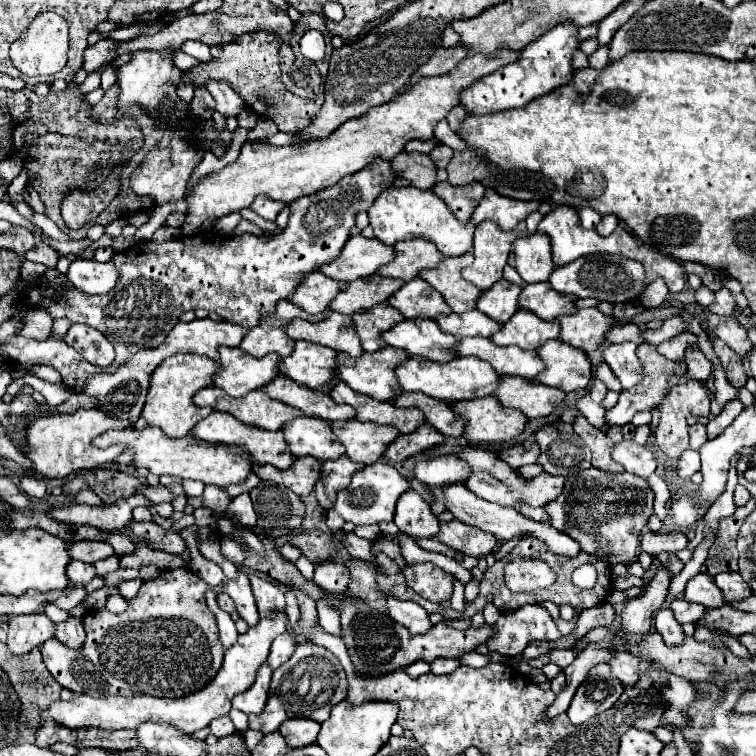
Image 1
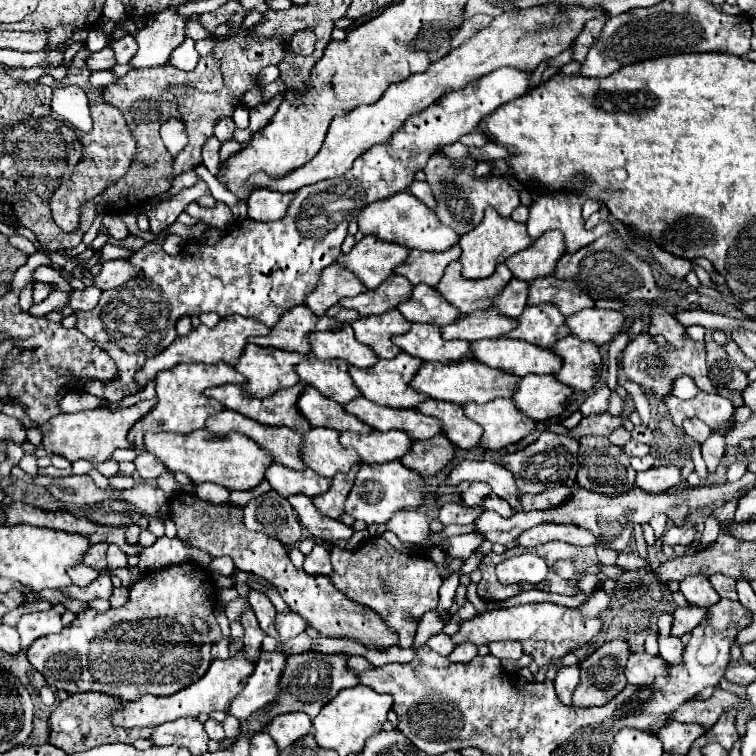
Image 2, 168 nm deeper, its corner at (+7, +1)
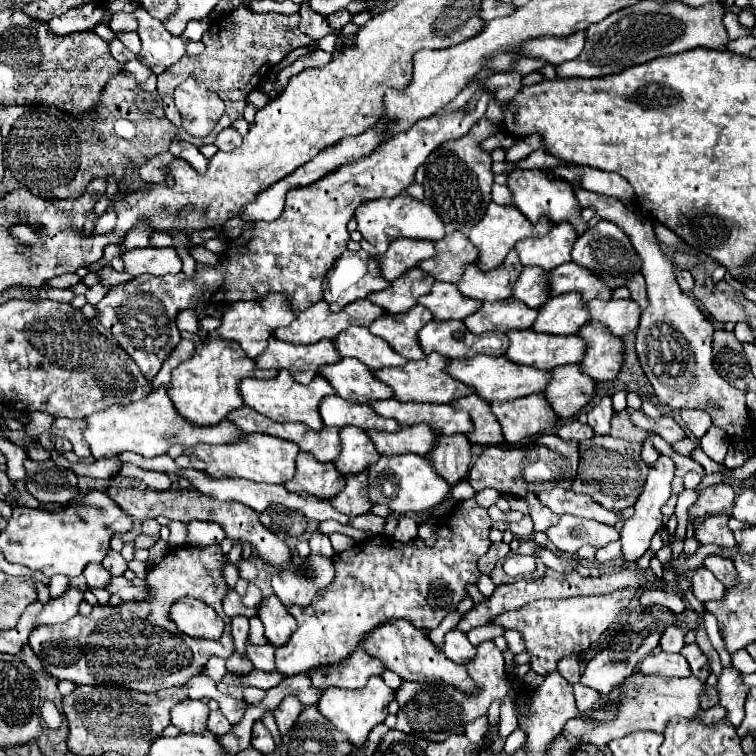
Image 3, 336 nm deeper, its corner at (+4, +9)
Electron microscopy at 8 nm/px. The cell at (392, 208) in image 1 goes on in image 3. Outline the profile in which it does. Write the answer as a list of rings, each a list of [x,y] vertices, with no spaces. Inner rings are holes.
[[[401,193],[391,199],[375,199],[375,201],[363,201],[357,211],[357,229],[361,235],[377,247],[377,251],[385,251],[391,239],[397,237],[409,237],[409,239],[427,239],[427,241],[439,241],[445,237],[445,223],[439,219],[439,215],[427,207],[425,201],[413,199],[407,193]]]

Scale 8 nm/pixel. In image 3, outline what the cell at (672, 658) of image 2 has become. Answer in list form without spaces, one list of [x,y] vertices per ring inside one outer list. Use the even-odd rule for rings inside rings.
[[[697,643],[683,645],[681,655],[687,659],[687,663],[689,663],[689,667],[691,667],[691,673],[693,673],[697,679],[707,679],[707,675],[709,675],[709,671],[707,671],[707,657],[705,657],[703,651],[697,647]]]

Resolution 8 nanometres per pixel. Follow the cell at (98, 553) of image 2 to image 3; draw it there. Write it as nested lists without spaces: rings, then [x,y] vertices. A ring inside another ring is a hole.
[[[109,549],[105,559],[101,561],[101,565],[111,573],[111,575],[123,575],[123,571],[127,569],[127,561],[123,559],[123,555],[119,551]]]

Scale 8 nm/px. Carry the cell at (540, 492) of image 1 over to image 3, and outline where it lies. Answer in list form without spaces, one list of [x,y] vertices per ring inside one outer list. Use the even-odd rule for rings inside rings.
[[[553,487],[551,491],[543,491],[537,497],[543,505],[547,505],[557,515],[569,513],[569,515],[577,515],[577,517],[583,517],[583,519],[593,519],[593,521],[607,523],[607,525],[617,523],[617,513],[607,511],[605,507],[599,507],[599,503],[595,503],[589,495],[575,493],[573,489]]]

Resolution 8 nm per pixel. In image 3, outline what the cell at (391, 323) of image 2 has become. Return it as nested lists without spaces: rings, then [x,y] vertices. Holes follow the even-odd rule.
[[[415,305],[405,313],[385,313],[379,319],[375,319],[367,329],[373,335],[379,335],[387,343],[391,343],[391,347],[395,347],[395,351],[405,359],[423,359],[425,353],[421,351],[415,335],[423,327],[423,323],[431,319],[431,311],[427,311],[421,305]]]

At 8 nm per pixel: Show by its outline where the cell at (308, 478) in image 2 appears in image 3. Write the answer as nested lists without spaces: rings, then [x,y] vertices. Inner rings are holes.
[[[299,453],[295,467],[295,477],[285,483],[287,491],[305,491],[319,499],[331,499],[345,487],[345,477],[335,471],[333,463],[319,463],[311,453]]]

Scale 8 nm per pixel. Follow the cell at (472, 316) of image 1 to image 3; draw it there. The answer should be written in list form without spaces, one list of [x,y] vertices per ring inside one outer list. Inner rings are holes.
[[[509,297],[505,301],[495,301],[495,303],[483,303],[479,311],[463,319],[463,325],[479,335],[485,331],[509,331],[509,329],[529,329],[531,323],[535,321],[537,309],[523,307],[517,299]]]

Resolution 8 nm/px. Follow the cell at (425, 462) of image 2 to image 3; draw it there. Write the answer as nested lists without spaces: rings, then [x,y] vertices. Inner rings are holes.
[[[437,435],[433,449],[427,453],[437,473],[449,483],[457,483],[467,477],[471,463],[471,443],[465,435]]]

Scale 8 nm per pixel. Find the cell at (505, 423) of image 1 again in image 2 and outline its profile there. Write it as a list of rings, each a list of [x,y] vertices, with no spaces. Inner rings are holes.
[[[494,399],[484,405],[468,403],[464,405],[464,413],[484,427],[480,447],[492,451],[514,445],[536,429],[536,423],[520,413],[512,399]]]

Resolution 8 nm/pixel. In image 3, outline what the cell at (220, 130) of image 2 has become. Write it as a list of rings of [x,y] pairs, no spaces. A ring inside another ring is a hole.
[[[235,127],[223,129],[223,131],[217,135],[217,139],[215,139],[215,145],[217,145],[221,151],[231,151],[231,149],[239,147],[239,143],[241,143],[241,135],[237,133]]]

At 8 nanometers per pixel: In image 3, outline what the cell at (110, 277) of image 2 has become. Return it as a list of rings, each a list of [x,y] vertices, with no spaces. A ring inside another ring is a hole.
[[[143,247],[143,249],[125,249],[121,253],[125,273],[137,277],[141,273],[149,275],[167,275],[181,271],[181,259],[173,247]]]

